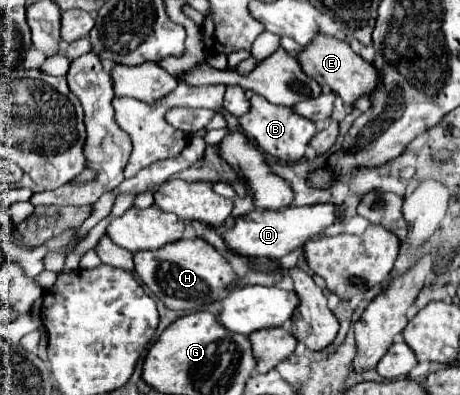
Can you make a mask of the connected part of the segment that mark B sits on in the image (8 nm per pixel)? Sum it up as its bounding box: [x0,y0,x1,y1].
[239,95,317,163]

